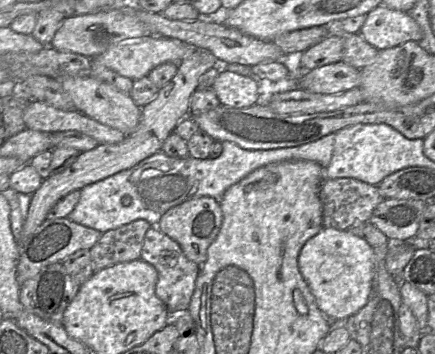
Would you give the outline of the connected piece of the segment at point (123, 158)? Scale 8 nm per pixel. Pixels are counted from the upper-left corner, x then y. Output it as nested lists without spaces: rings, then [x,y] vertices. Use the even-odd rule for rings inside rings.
[[[195,48],[178,64],[170,82],[161,88],[156,97],[141,108],[136,129],[116,144],[99,144],[82,152],[65,170],[42,179],[42,184],[31,196],[31,203],[23,225],[21,239],[28,238],[46,219],[53,206],[67,194],[81,190],[118,172],[129,169],[149,156],[160,152],[167,137],[175,132],[178,123],[190,113],[190,99],[199,84],[199,78],[209,69],[218,66],[218,60],[207,49]]]

